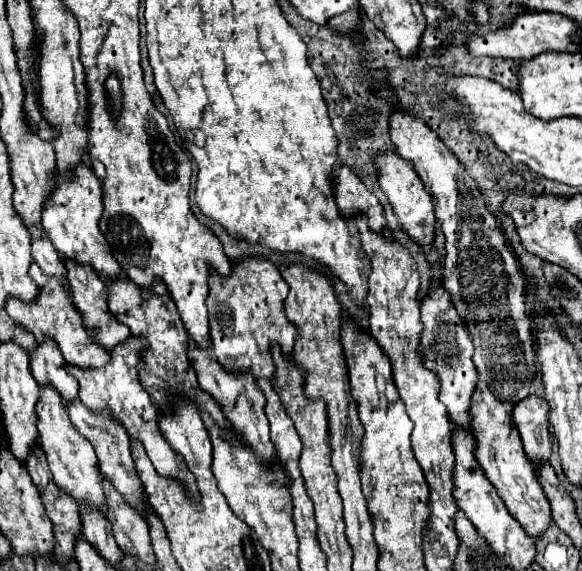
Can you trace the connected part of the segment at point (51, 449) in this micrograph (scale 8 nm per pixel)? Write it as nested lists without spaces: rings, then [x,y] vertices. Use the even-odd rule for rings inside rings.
[[[40,388],[40,404],[36,406],[38,412],[38,432],[40,432],[40,444],[46,452],[54,482],[58,488],[66,494],[70,494],[78,504],[90,504],[96,508],[102,508],[106,504],[104,492],[102,492],[102,476],[98,472],[98,460],[94,454],[92,444],[72,428],[72,422],[68,420],[66,404],[52,392],[52,388]]]

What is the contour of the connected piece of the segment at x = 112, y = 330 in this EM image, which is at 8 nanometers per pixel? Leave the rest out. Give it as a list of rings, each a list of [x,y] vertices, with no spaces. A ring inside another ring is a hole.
[[[64,260],[66,264],[66,276],[68,276],[68,284],[70,284],[70,292],[72,292],[72,300],[76,304],[76,308],[84,314],[84,324],[92,336],[94,342],[104,344],[104,348],[112,348],[116,344],[122,344],[128,340],[130,336],[130,328],[126,324],[120,324],[116,320],[116,316],[112,316],[108,302],[106,302],[106,284],[104,280],[100,280],[100,276],[96,276],[96,272],[92,272],[92,268],[88,266],[80,266],[80,264],[68,264],[68,260]]]

